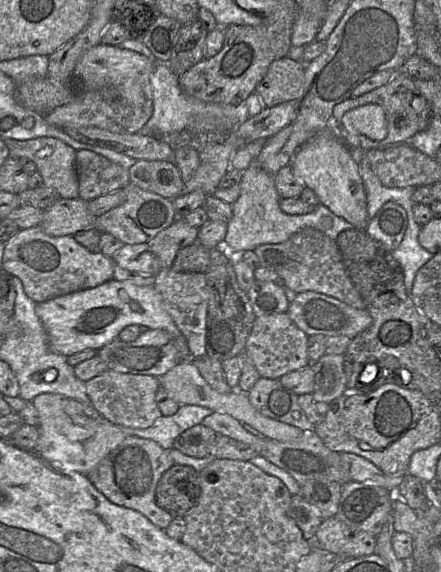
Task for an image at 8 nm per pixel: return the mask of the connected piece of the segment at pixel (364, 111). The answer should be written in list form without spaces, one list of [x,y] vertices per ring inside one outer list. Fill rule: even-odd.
[[[366,104],[345,112],[341,122],[352,135],[364,135],[380,141],[387,136],[384,110],[377,104]]]

